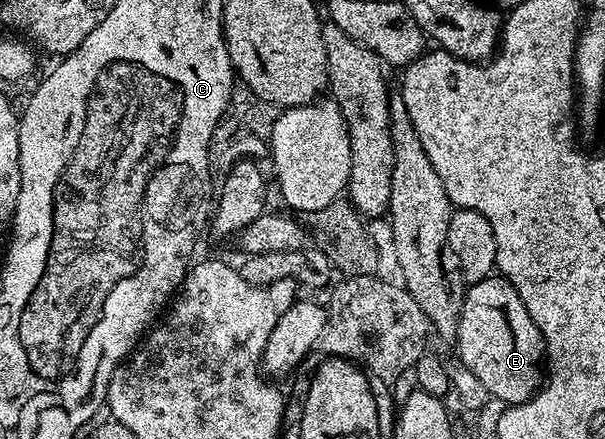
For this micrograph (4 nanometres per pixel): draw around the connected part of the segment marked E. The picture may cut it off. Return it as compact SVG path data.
M490 276L466 289L456 342L460 365L474 374L501 404L518 406L541 389L545 343L535 320L531 320L531 312L527 312L519 292L506 278Z

